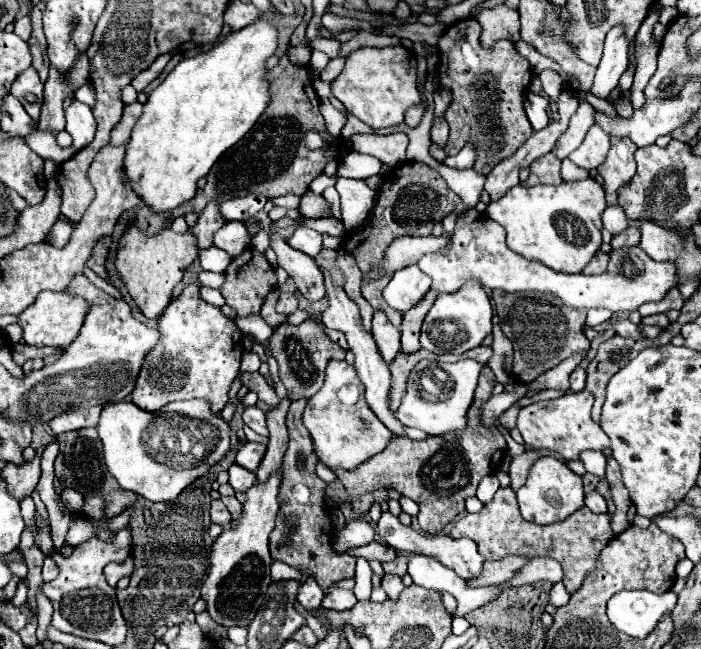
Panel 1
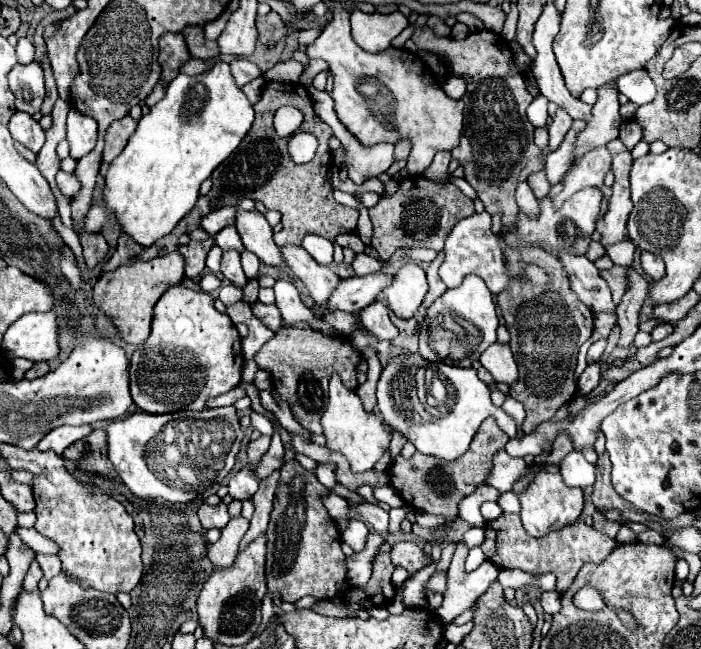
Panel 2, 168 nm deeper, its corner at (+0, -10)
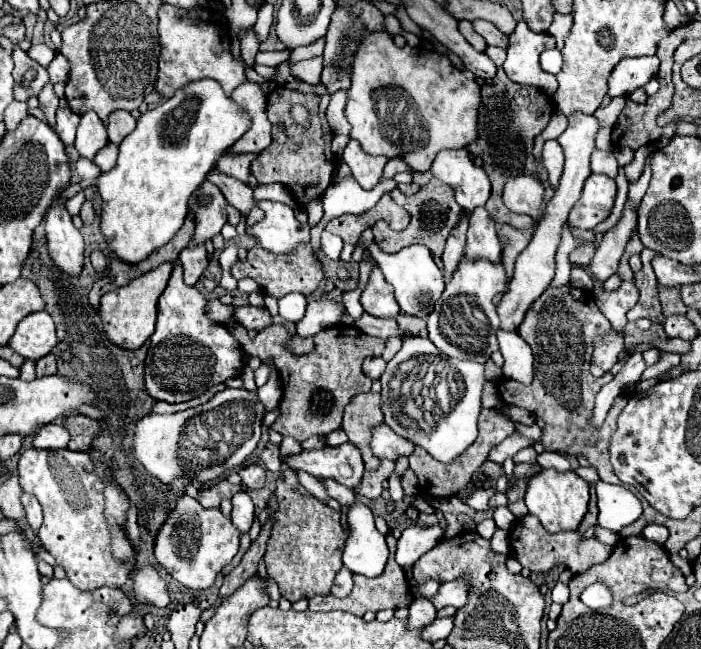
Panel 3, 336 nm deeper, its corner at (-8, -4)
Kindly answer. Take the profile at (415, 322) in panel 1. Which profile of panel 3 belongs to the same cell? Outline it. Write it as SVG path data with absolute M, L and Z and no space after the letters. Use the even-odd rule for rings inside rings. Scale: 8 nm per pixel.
M466 214L460 216L460 222L450 230L450 236L446 240L446 248L442 254L444 270L446 274L452 274L464 254L464 244L466 244L466 230L468 230L468 218Z

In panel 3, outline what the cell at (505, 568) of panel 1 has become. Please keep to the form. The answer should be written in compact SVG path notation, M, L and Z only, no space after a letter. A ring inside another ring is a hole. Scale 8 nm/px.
M444 582L440 584L438 592L430 598L430 602L436 606L436 610L444 606L462 608L468 602L468 584L466 582Z

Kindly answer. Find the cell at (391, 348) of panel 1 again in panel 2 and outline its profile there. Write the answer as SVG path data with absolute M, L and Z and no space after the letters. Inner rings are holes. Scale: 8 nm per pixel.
M376 300L368 308L364 308L360 312L360 318L364 326L372 332L372 336L376 336L378 340L394 340L398 336L398 328L390 322L386 302L382 300Z

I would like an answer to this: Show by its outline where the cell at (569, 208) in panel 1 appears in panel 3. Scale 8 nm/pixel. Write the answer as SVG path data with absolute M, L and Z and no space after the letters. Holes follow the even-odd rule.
M590 174L584 184L580 200L574 204L568 222L570 226L592 230L596 224L606 220L614 208L616 182L604 174Z

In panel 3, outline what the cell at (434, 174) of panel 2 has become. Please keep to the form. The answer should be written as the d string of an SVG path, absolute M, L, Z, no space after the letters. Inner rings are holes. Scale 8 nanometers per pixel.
M444 150L436 156L432 174L454 188L456 202L470 214L488 202L490 180L468 156L468 150Z

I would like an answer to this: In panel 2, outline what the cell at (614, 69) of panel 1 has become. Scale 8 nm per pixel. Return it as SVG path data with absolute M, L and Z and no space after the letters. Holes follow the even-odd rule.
M606 82L602 86L598 86L598 100L592 106L592 124L586 126L586 130L582 134L578 134L578 142L576 142L576 152L574 156L580 158L584 152L596 148L596 146L604 146L610 140L618 138L618 130L620 130L620 114L618 114L618 90L614 82Z

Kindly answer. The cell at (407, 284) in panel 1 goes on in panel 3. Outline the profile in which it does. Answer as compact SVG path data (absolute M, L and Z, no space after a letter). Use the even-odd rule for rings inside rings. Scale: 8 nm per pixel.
M375 242L370 244L367 250L376 258L378 266L382 268L386 282L392 284L394 298L396 298L400 310L408 316L428 318L428 314L434 310L434 302L444 292L444 276L442 276L442 270L434 264L432 252L426 246L412 244L408 248L402 248L396 254L384 254Z

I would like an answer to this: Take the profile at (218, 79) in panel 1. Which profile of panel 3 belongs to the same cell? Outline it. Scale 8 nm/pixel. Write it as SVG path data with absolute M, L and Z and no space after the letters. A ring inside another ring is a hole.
M214 80L190 82L178 90L166 104L148 110L136 120L136 130L120 142L116 166L102 172L96 178L96 188L102 196L100 232L108 242L108 250L122 262L138 264L146 260L154 250L168 244L172 236L182 228L188 214L188 198L196 186L206 178L216 160L250 128L250 118L228 98L222 86Z

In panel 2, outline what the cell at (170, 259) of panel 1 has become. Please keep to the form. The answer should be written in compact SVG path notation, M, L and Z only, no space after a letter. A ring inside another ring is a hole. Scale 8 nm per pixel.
M180 252L156 256L146 262L124 264L112 272L104 272L98 278L94 286L94 302L114 320L126 342L142 344L150 336L152 312L156 302L168 288L180 284L182 278L184 278L184 256Z

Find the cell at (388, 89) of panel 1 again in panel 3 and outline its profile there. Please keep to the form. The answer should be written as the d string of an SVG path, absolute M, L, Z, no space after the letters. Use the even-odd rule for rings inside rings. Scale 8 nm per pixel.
M386 32L368 34L356 52L356 66L352 68L352 86L348 90L346 118L352 126L352 138L362 144L368 154L402 158L414 172L430 170L434 158L442 150L466 148L478 138L478 108L480 86L470 70L458 70L440 52L426 52L424 48L398 48Z

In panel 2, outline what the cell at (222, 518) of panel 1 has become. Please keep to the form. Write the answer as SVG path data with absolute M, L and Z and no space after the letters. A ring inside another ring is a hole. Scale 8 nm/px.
M202 504L202 506L198 508L198 518L200 518L200 522L202 522L202 526L204 526L206 530L210 530L210 528L222 530L222 528L228 524L228 520L230 520L226 504L218 504L218 506Z

